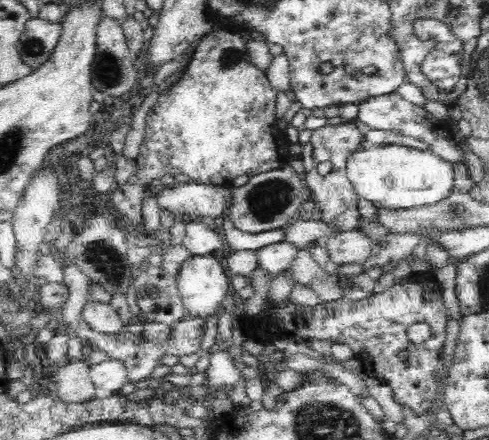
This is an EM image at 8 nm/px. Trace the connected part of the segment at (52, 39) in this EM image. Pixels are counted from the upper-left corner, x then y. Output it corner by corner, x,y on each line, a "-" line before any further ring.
41,17
29,19
20,40
16,43
23,65
34,73
49,60
59,43
61,24
50,24

